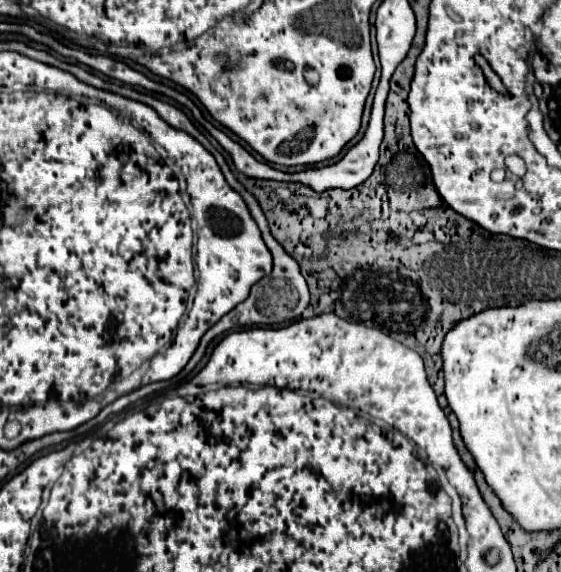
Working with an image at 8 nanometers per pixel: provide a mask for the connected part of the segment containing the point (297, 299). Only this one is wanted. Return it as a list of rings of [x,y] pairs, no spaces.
[[[242,186],[242,199],[248,203],[248,211],[252,211],[252,219],[256,219],[256,225],[260,227],[260,233],[262,233],[262,239],[268,247],[268,251],[272,251],[272,261],[274,261],[274,267],[272,267],[272,273],[266,275],[264,279],[260,279],[256,285],[252,285],[250,289],[250,295],[246,301],[242,301],[236,309],[234,309],[234,315],[236,315],[236,321],[238,325],[280,325],[284,321],[292,321],[296,317],[300,317],[300,313],[308,307],[310,303],[310,291],[308,291],[308,285],[304,281],[304,277],[300,275],[300,267],[298,263],[286,255],[286,251],[280,247],[280,243],[270,235],[270,229],[268,229],[268,221],[258,205],[258,201],[254,199],[254,195],[250,195]]]

